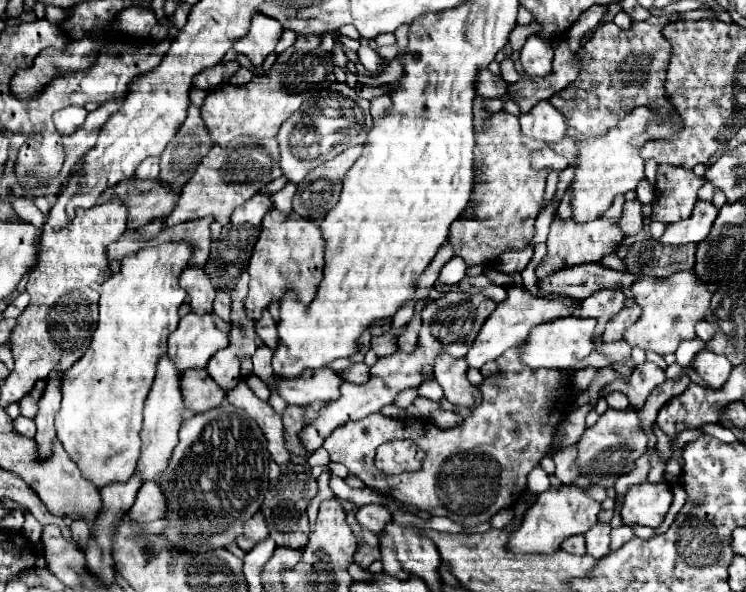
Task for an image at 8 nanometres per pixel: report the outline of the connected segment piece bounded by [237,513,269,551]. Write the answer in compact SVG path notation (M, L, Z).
M257 513L253 515L247 523L245 523L245 529L243 533L237 537L237 545L243 549L243 551L251 551L261 539L265 539L269 535L267 531L267 525L263 521L263 515Z

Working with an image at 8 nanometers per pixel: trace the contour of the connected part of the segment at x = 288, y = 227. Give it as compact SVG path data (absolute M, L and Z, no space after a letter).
M271 209L263 219L263 229L247 267L251 277L249 293L243 301L247 317L259 321L261 313L273 301L281 301L285 291L295 291L299 301L311 303L323 279L323 245L325 241L321 237L321 229L313 221L303 219L297 213L285 217L279 209Z

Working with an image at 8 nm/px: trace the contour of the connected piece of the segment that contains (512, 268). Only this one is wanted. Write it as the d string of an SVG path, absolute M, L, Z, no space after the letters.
M531 245L521 249L521 251L507 251L507 253L501 255L497 269L503 271L503 273L517 273L517 271L521 273L529 265L531 257L533 257L533 247Z

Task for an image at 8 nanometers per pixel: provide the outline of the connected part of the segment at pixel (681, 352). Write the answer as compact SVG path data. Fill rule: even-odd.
M695 337L695 339L689 339L689 341L683 341L681 345L679 345L679 349L677 349L677 363L681 363L681 365L687 365L687 363L691 363L691 359L699 353L699 351L703 351L705 349L705 341L701 341L699 337Z

